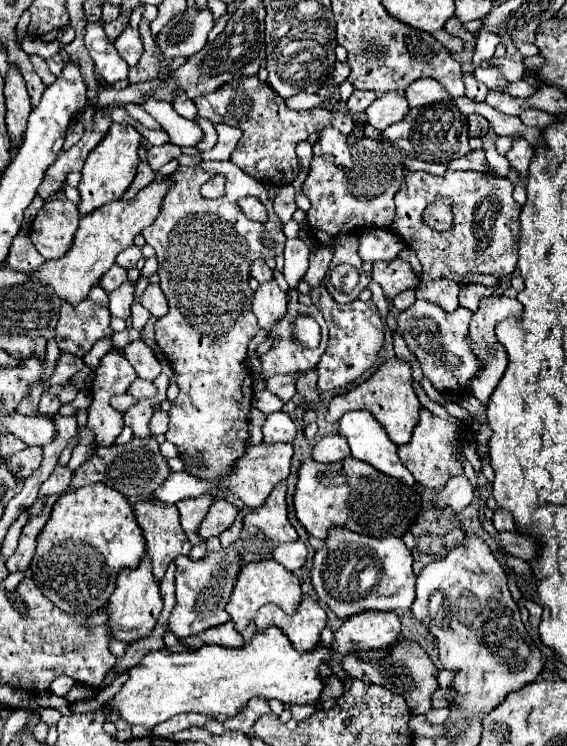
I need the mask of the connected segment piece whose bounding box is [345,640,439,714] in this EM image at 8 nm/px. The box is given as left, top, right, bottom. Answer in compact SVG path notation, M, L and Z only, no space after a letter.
M401 640L391 646L389 660L385 660L385 664L381 664L379 672L375 672L375 668L371 664L361 664L361 660L353 660L353 658L345 660L345 670L353 678L361 678L361 680L367 680L373 684L385 684L393 692L401 694L407 700L407 706L413 714L427 714L431 710L431 694L439 688L437 680L435 680L437 668L429 660L429 656L421 650L421 646L415 642L409 642L409 640Z

